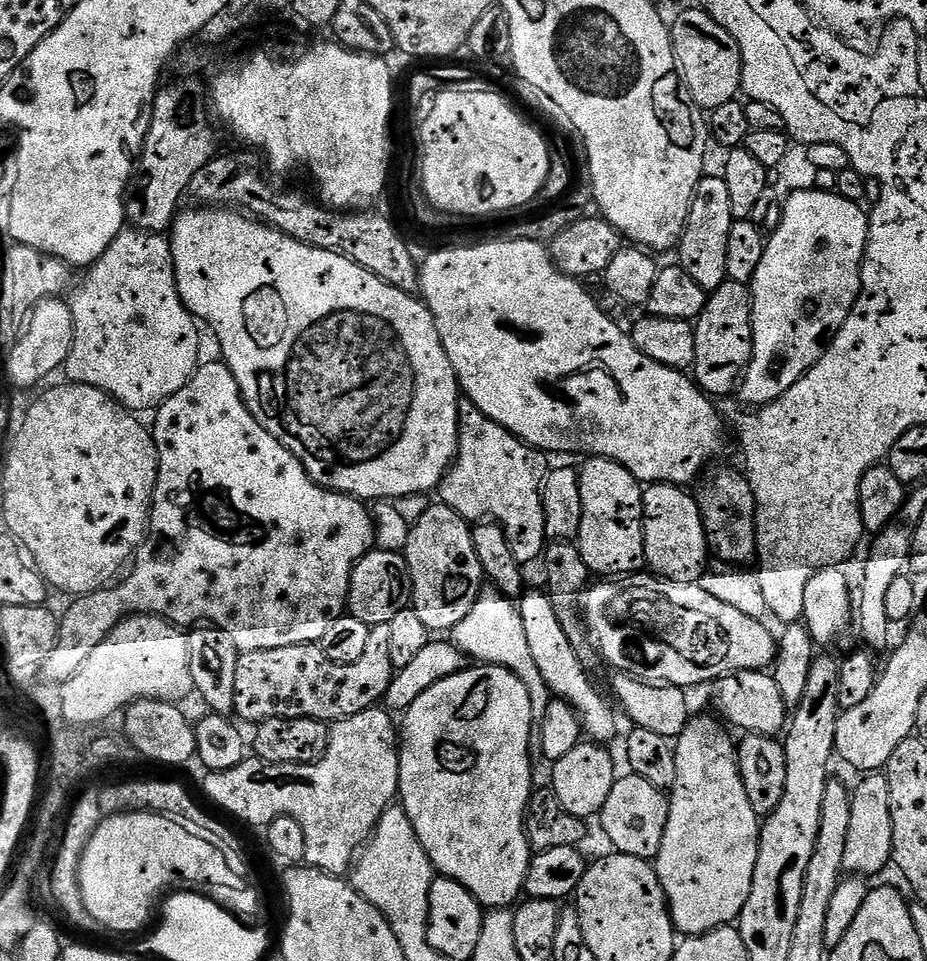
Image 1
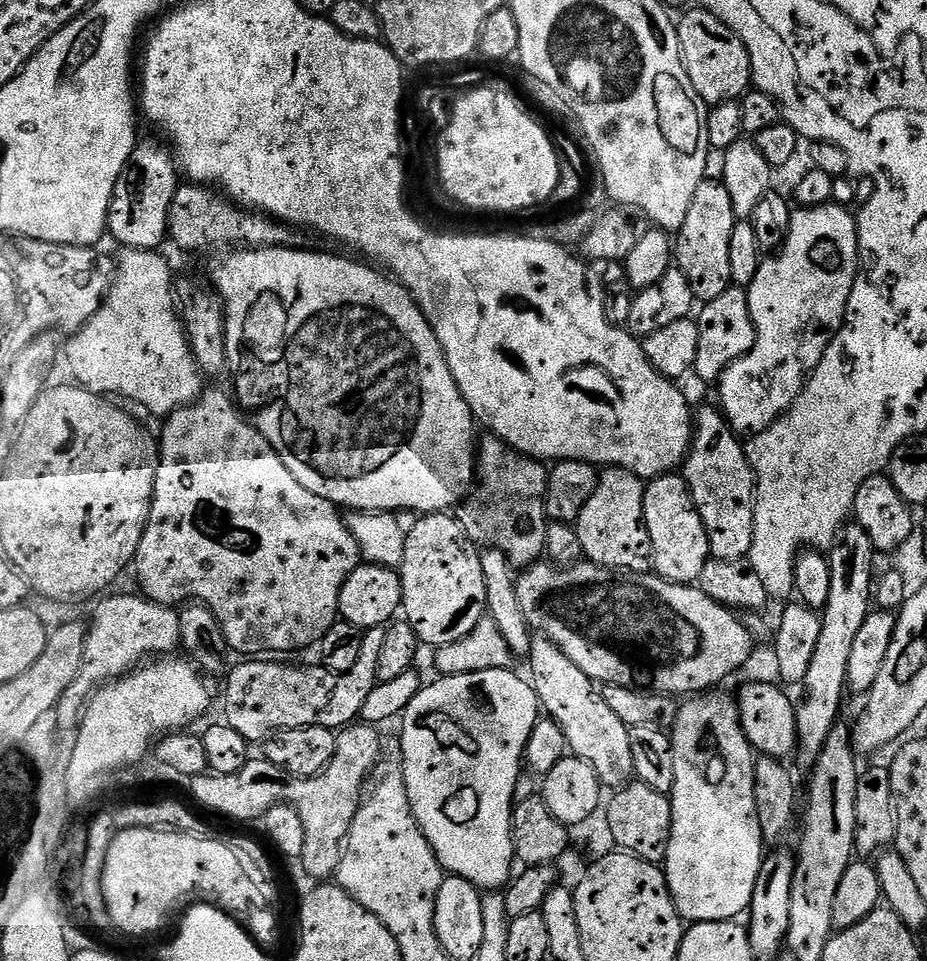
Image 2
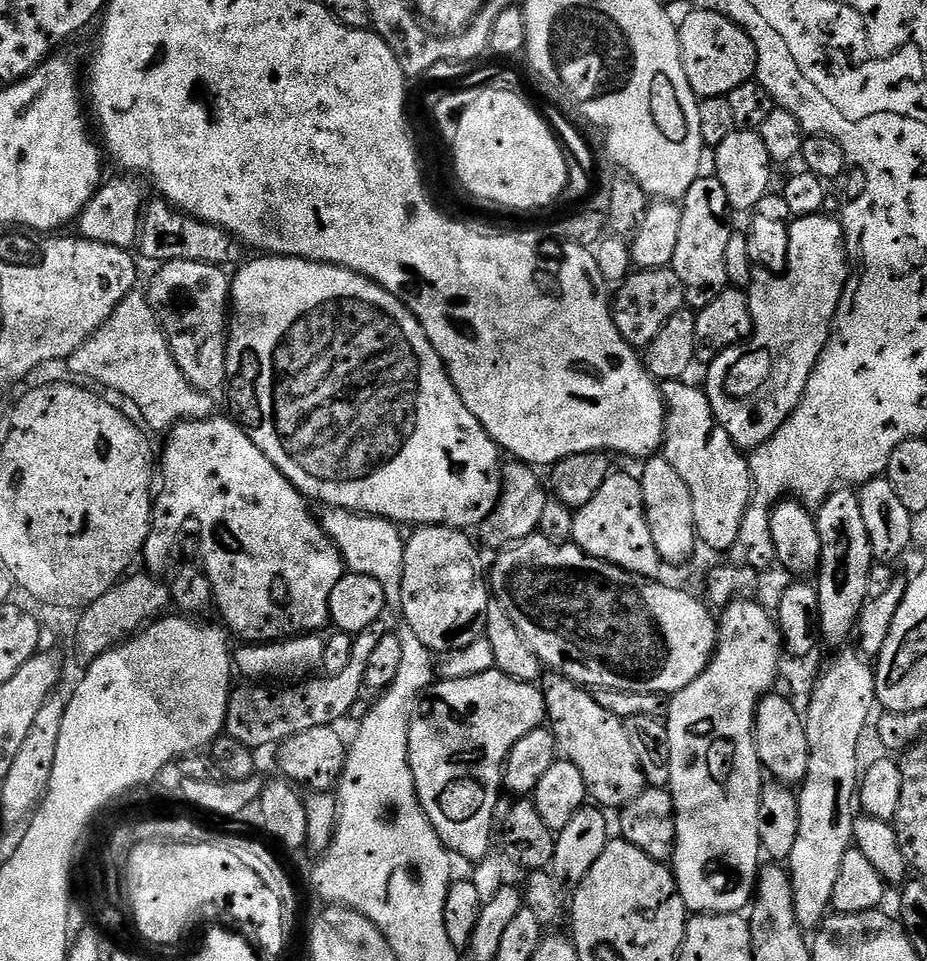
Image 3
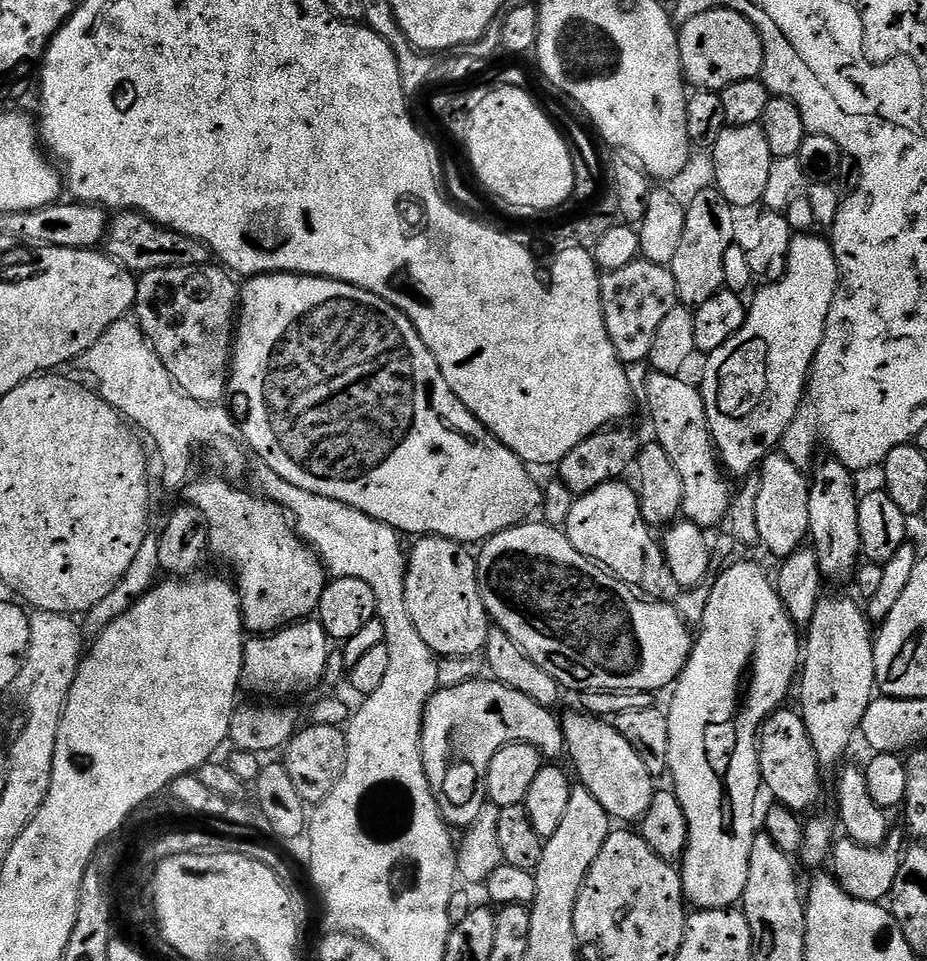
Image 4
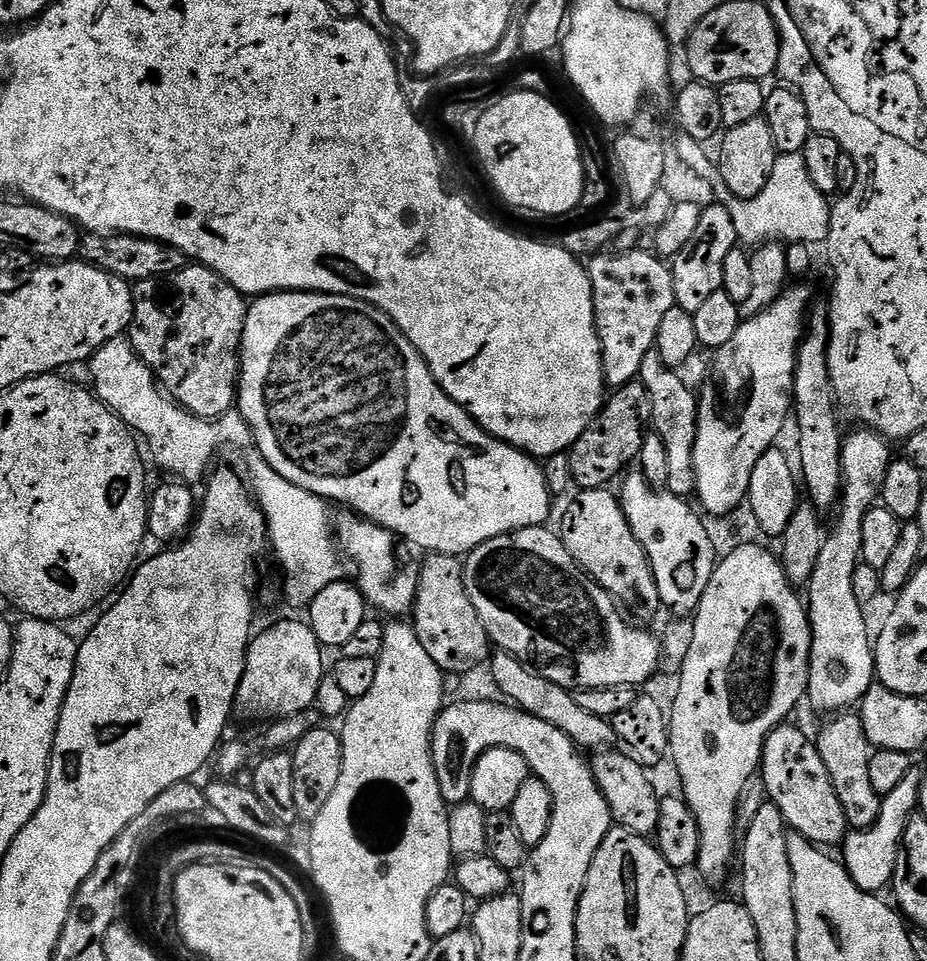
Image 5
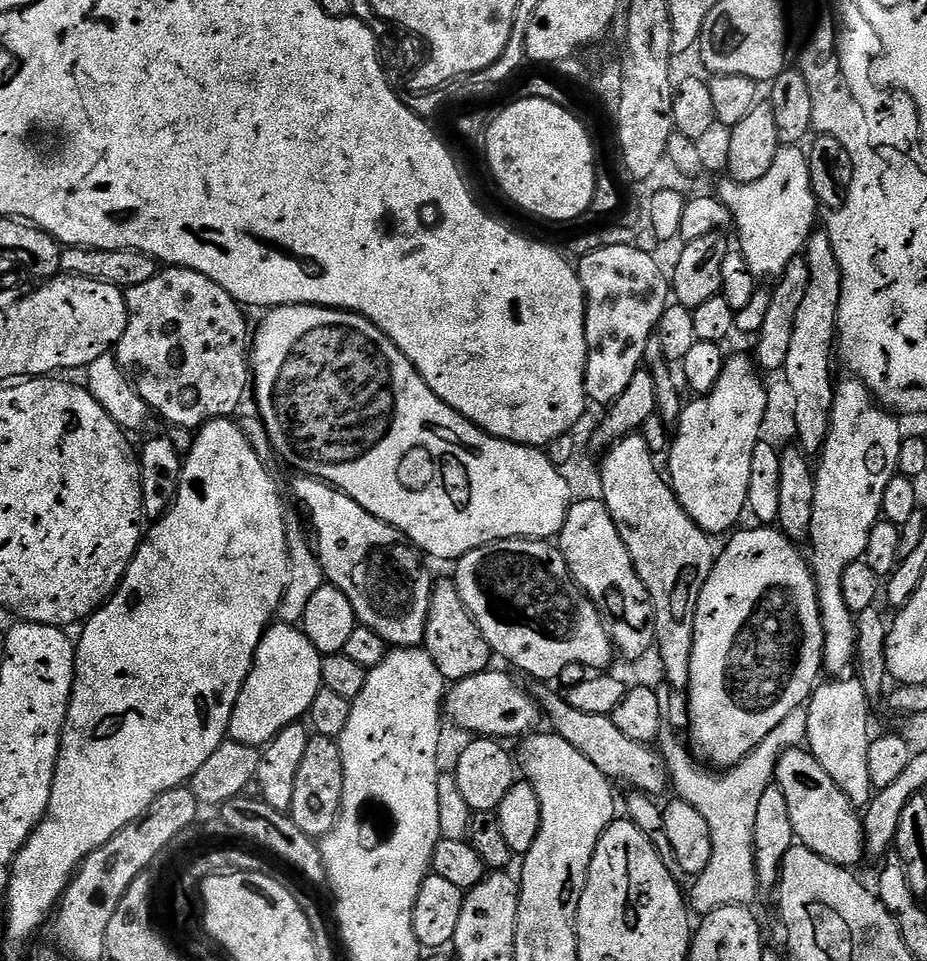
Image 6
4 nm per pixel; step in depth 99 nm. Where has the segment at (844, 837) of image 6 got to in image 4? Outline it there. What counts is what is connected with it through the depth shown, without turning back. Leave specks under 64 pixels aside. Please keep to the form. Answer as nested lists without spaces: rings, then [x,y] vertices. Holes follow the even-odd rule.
[[[781,707],[772,713],[760,730],[760,779],[763,787],[772,791],[777,805],[790,809],[797,814],[804,814],[820,800],[820,772],[822,765],[816,756],[814,742],[806,730],[806,722],[799,711]]]

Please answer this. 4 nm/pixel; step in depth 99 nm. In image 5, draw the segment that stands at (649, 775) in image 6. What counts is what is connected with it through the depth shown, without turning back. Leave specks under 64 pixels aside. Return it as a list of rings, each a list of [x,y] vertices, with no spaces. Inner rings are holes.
[[[503,650],[491,653],[491,664],[492,680],[496,683],[497,690],[504,695],[501,697],[505,701],[511,702],[524,712],[534,714],[534,718],[542,718],[542,722],[550,722],[550,726],[558,726],[558,730],[562,730],[562,734],[566,734],[577,748],[604,750],[617,743],[611,719],[582,710],[582,706],[576,704],[575,695],[569,689],[550,682],[542,673],[537,672],[535,667]]]

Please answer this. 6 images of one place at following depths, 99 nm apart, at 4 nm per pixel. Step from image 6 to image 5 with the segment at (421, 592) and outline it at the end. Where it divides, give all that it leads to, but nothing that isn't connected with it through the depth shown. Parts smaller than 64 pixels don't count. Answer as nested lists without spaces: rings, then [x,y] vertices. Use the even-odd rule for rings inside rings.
[[[359,514],[347,515],[338,520],[338,547],[349,561],[352,559],[356,563],[356,572],[360,575],[360,593],[375,611],[377,608],[378,611],[385,612],[380,613],[385,617],[407,617],[407,612],[409,615],[416,607],[420,564],[396,549],[398,537],[395,532],[386,530],[381,524],[374,524]]]

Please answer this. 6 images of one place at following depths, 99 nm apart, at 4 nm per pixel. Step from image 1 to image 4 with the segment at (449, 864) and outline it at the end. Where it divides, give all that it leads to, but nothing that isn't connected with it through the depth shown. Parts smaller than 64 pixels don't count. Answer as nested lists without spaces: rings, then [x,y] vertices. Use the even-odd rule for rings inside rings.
[[[477,678],[468,680],[462,686],[442,688],[429,698],[422,726],[422,762],[442,818],[448,825],[464,830],[477,820],[488,800],[486,774],[498,750],[510,744],[533,744],[545,758],[565,755],[564,735],[556,714],[553,709],[538,706],[538,702],[526,698],[526,694],[518,694],[518,690],[510,690],[510,686],[491,678]]]

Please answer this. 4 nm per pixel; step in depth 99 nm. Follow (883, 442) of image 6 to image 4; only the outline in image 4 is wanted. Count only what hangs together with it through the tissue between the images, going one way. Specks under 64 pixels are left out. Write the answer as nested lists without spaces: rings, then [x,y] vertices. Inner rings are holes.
[[[825,595],[818,602],[818,610],[814,610],[814,618],[806,630],[806,639],[802,644],[802,667],[798,673],[798,711],[806,722],[806,730],[810,734],[810,742],[814,742],[816,756],[825,769],[835,769],[841,763],[839,760],[847,754],[852,739],[857,739],[863,715],[878,688],[878,652],[877,649],[876,652],[872,649],[872,632],[868,627],[870,621],[861,605],[859,608],[854,601],[847,600],[844,596]]]

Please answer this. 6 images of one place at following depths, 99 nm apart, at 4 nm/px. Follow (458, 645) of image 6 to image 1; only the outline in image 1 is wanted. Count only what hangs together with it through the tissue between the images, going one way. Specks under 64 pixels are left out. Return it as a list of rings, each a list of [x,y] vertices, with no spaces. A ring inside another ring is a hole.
[[[433,502],[417,520],[414,520],[408,545],[405,546],[402,555],[408,564],[408,573],[412,579],[411,607],[416,609],[418,618],[422,618],[429,633],[451,633],[452,628],[458,626],[458,622],[462,622],[466,614],[470,614],[485,583],[478,554],[474,554],[469,521],[462,519],[445,504]]]

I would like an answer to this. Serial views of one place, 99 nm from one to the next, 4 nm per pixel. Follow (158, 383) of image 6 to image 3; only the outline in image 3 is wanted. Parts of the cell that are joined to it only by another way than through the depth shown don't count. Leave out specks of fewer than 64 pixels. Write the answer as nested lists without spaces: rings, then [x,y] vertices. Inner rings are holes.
[[[169,260],[161,263],[146,287],[148,305],[156,313],[182,374],[205,394],[225,387],[230,276],[221,265]]]

